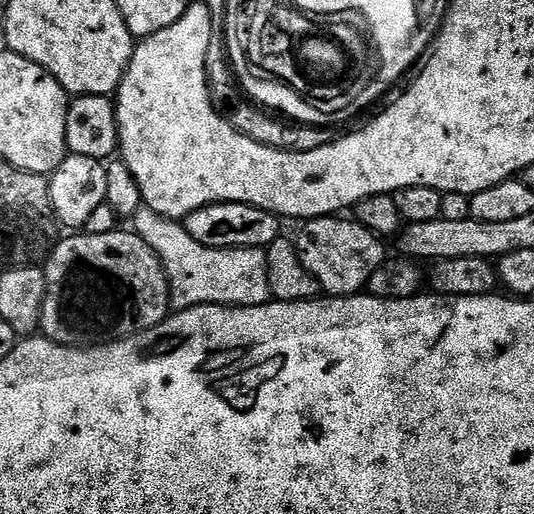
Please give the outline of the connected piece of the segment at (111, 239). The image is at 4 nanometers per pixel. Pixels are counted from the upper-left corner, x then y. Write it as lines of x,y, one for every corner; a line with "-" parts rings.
86,231
76,235
65,235
56,242
60,249
73,249
77,257
85,257
92,261
98,268
104,268
113,272
126,284
133,285
133,291
137,293
137,305
141,305
141,313
149,313
153,317
153,309
164,317
170,316
171,298
169,296
169,277
165,273
165,266
161,264
159,255
149,244
144,241
135,231
116,231
107,234
91,234

